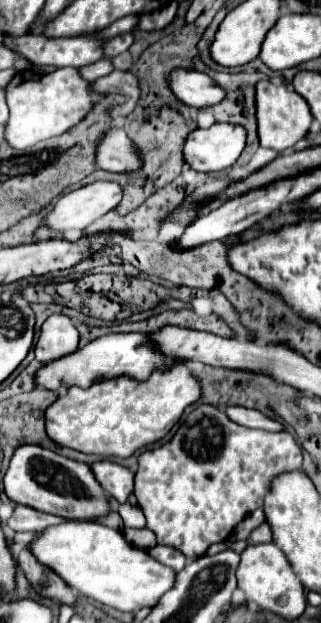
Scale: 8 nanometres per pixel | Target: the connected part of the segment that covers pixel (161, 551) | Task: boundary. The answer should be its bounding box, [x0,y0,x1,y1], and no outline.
[148,545,186,573]

